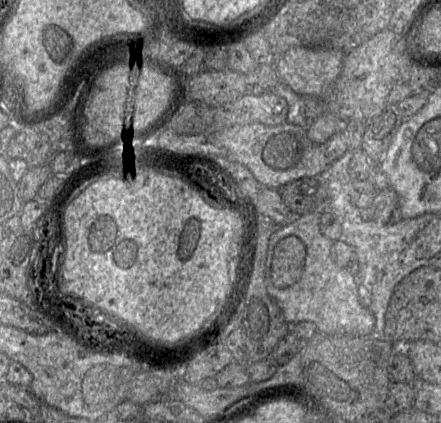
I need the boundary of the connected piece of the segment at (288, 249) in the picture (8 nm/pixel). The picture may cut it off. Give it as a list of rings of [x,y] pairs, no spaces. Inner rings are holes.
[[[287,236],[275,246],[271,259],[271,281],[279,289],[298,282],[305,267],[306,249],[297,236]]]

